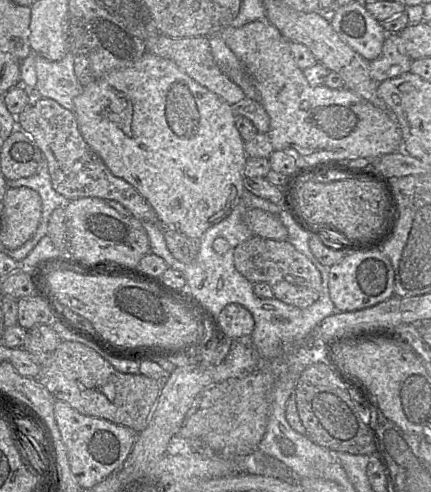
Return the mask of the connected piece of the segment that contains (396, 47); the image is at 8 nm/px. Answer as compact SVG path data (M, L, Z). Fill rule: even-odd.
M388 33L380 56L369 62L370 75L379 84L387 79L408 73L411 69L412 61L403 49L399 34Z

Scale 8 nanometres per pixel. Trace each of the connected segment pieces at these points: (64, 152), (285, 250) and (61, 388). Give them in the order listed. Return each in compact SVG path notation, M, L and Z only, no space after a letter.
M33 96L29 105L16 118L17 128L30 136L42 151L48 163L53 189L67 201L87 197L116 201L135 219L160 227L157 215L148 202L129 183L115 177L84 141L74 112L53 99Z
M253 236L239 244L233 254L236 270L251 283L268 284L276 299L298 308L307 308L319 299L322 278L312 262L286 241Z
M61 341L49 364L41 366L37 380L56 400L66 402L79 413L128 427L137 433L146 428L162 387L162 381L141 374L118 372L95 350L71 341Z

